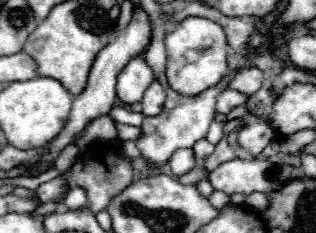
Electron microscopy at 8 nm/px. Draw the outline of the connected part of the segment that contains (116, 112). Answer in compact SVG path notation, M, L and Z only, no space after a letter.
M116 105L116 107L112 107L110 109L110 113L108 113L116 123L126 123L126 125L140 125L142 123L142 113L134 113L134 111L130 111L130 109L126 109L126 107L120 107L120 105Z

